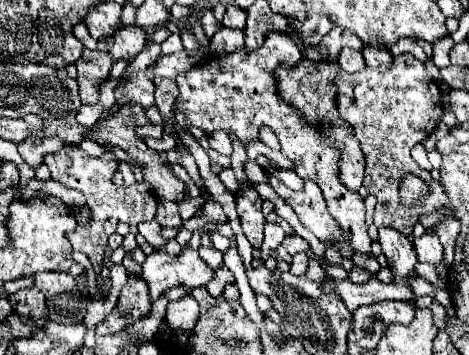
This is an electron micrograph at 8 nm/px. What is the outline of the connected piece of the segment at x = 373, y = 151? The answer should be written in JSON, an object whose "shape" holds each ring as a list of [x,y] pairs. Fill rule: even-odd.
{"shape":[[[411,53],[397,55],[395,63],[387,71],[377,71],[365,67],[359,73],[341,73],[337,79],[337,109],[341,119],[351,125],[355,139],[361,143],[365,155],[365,179],[363,187],[377,197],[375,225],[391,227],[403,235],[411,235],[413,225],[419,215],[433,213],[445,205],[445,189],[439,181],[433,181],[429,171],[423,171],[409,155],[411,147],[423,143],[439,125],[443,115],[443,97],[437,81],[429,77],[423,61],[415,59]],[[405,173],[415,173],[429,185],[429,195],[415,207],[401,207],[399,185]]]}

